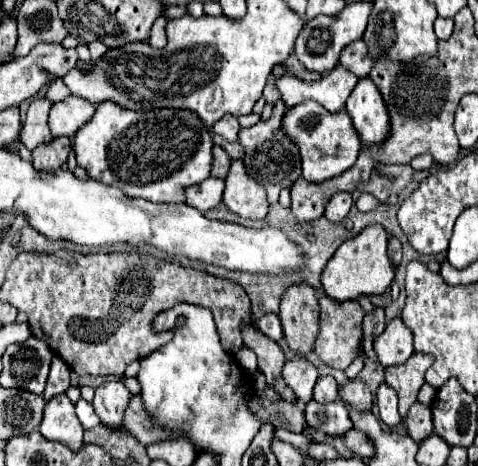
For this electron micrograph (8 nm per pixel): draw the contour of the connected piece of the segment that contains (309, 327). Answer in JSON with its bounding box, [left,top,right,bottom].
[279,282,319,354]

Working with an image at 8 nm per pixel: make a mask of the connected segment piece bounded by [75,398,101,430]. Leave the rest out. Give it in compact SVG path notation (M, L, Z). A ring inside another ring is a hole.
M81 398L81 400L75 404L75 408L77 408L77 416L79 416L79 420L81 420L81 424L83 424L85 430L89 430L89 428L93 428L93 426L97 426L97 424L101 422L99 416L95 414L91 402L85 402L85 400Z

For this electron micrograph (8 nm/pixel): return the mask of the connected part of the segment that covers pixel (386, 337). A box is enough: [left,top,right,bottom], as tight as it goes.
[375,316,413,366]

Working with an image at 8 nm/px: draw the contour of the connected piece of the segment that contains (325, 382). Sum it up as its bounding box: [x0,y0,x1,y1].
[313,376,337,404]

